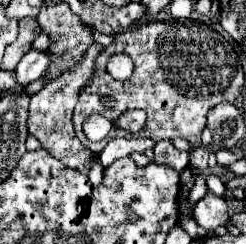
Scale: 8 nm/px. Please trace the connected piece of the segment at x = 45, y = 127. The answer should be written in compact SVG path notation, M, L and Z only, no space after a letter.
M93 43L91 49L87 51L87 57L83 59L83 65L79 65L79 69L75 69L75 73L63 73L63 77L59 77L59 81L51 81L39 93L35 93L35 97L31 97L29 119L27 119L27 129L33 137L37 137L41 147L47 149L55 159L63 161L67 167L73 167L83 175L89 175L93 185L101 183L103 165L101 165L99 157L95 157L95 153L87 153L87 147L75 137L71 119L73 119L73 109L79 101L79 91L89 83L89 77L93 77L95 61L101 51L103 51L103 45Z

